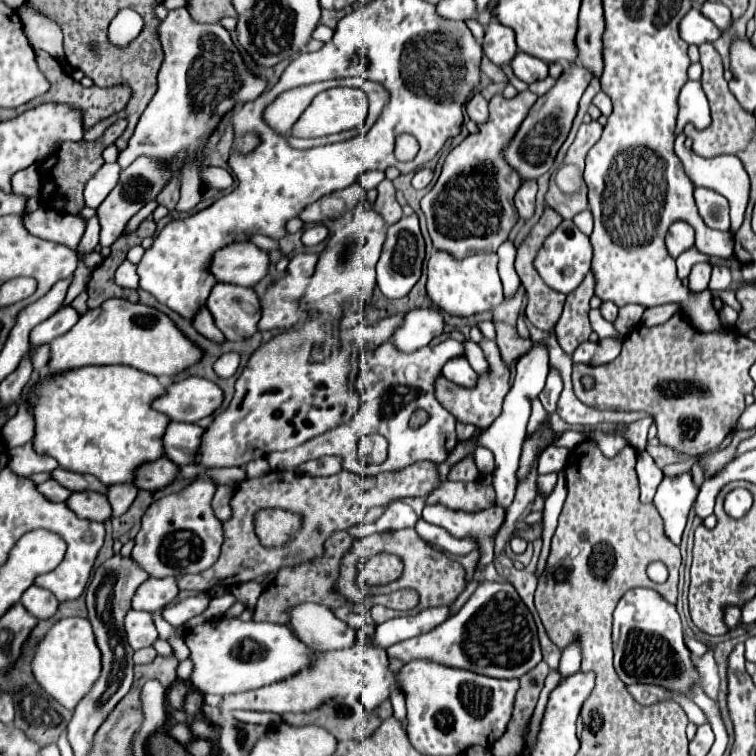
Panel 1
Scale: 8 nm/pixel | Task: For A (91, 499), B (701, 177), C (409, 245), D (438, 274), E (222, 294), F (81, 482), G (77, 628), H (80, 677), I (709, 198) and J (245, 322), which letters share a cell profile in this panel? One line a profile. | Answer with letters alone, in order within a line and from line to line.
A
B
C
D
E J
F
G H
I

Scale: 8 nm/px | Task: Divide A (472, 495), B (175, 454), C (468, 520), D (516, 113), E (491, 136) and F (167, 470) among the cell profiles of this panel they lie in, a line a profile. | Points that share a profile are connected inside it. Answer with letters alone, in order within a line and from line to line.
A
B
C
D E
F

